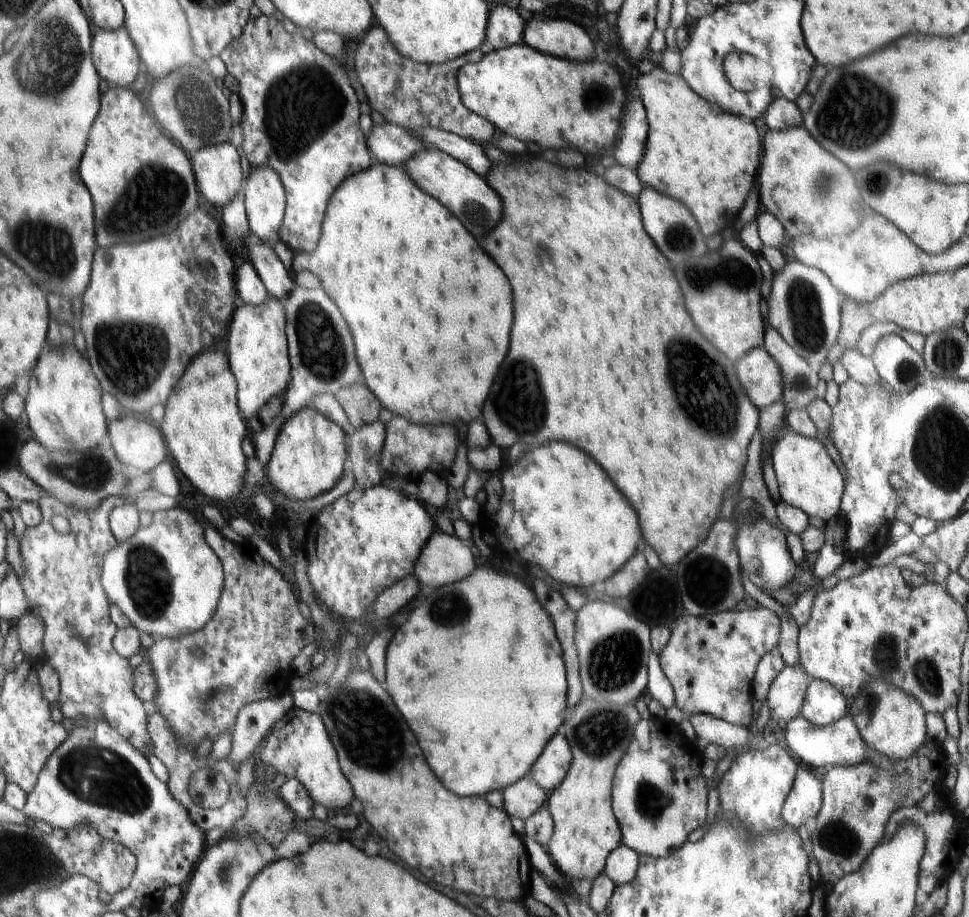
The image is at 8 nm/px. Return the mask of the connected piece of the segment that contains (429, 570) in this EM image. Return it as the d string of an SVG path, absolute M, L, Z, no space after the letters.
M436 528L415 562L413 576L419 580L420 586L429 585L438 588L449 585L469 576L476 566L475 558L467 542Z

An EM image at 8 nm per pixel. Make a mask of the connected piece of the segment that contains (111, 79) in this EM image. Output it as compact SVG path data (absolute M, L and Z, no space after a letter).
M125 26L115 31L97 29L96 46L92 46L92 58L96 58L96 70L100 70L100 78L104 78L107 86L116 84L117 87L123 89L132 88L132 82L134 82L136 74L140 72L141 60L135 42L131 39Z

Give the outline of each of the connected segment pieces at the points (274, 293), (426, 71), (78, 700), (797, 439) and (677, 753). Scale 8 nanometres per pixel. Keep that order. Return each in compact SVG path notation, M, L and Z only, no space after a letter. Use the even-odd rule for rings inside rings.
M254 242L249 247L249 256L269 296L286 300L295 284L292 273L278 259L274 248L268 243Z
M378 25L361 37L355 55L355 70L372 110L380 112L389 123L407 131L431 126L485 145L489 144L496 128L462 104L457 83L457 72L466 63L477 63L483 55L478 48L443 63L417 63L402 56Z
M151 486L143 491L128 493L127 496L108 497L96 511L74 509L48 493L42 494L37 502L42 511L43 521L35 528L26 527L24 537L19 542L26 567L26 572L19 579L19 583L29 604L26 613L40 616L45 626L43 654L44 660L58 673L60 696L56 705L59 715L80 719L102 717L106 723L128 739L137 751L144 751L146 744L150 742L149 732L146 730L146 710L142 700L135 693L135 684L132 684L132 666L128 663L128 659L120 655L115 646L112 646L112 638L115 638L118 627L110 615L112 602L104 588L102 576L105 557L112 549L116 549L118 544L110 527L112 512L124 505L135 506L138 498L158 493L160 492ZM58 514L64 516L70 524L70 531L66 534L60 534L52 527L52 517Z
M786 429L775 442L771 459L777 484L780 486L781 500L803 510L809 517L821 518L825 523L837 516L845 480L818 439L811 439Z
M651 716L647 720L640 719L636 725L635 731L633 732L632 740L628 745L627 751L623 754L619 765L615 770L615 777L613 780L612 789L612 810L616 820L618 821L618 826L620 827L622 844L626 845L628 848L635 850L639 855L651 856L654 858L660 858L672 854L677 848L680 848L686 841L687 836L696 830L696 828L703 827L706 824L706 808L707 808L707 796L708 796L708 786L707 782L702 775L702 763L704 763L706 756L702 754L695 746L694 743L687 740L680 732L678 724L670 721L668 718Z

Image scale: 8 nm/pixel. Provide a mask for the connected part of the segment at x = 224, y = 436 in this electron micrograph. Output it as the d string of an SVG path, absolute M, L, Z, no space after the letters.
M223 342L219 344L212 346L212 350L204 350L204 354L200 354L192 366L187 366L188 374L183 374L184 382L180 382L180 386L176 386L176 394L168 398L158 429L164 434L168 450L171 450L178 468L193 486L216 501L226 501L234 498L242 486L246 470L242 438L246 436L246 424L242 420L241 410L236 406L236 379L229 367L226 346Z

